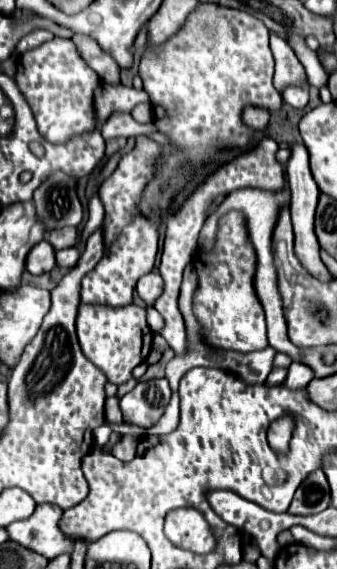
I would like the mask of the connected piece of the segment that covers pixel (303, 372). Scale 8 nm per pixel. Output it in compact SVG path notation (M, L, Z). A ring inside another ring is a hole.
M293 361L289 367L289 373L287 373L287 379L285 379L285 387L291 391L301 391L309 385L311 379L313 379L313 371L307 365Z

